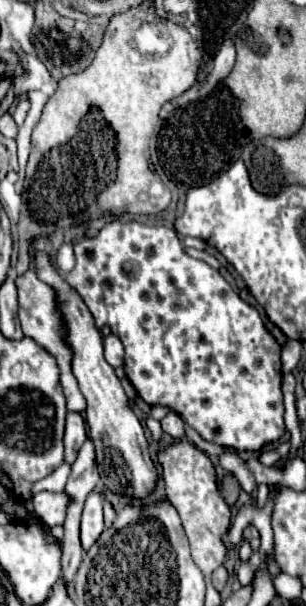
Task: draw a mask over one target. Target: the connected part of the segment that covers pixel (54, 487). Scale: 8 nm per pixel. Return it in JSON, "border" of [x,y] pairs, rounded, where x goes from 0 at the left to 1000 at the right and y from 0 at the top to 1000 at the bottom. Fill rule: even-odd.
{"border":[[[206,764],[206,767],[199,767],[193,774],[180,774],[160,787],[147,787],[147,790],[121,794],[121,797],[101,804],[101,814],[114,817],[114,814],[127,814],[127,810],[141,810],[141,807],[173,810],[173,814],[199,814],[199,810],[206,810],[206,804],[212,804],[212,797],[219,797],[225,777],[232,777],[232,771],[225,771],[219,764]]]}

